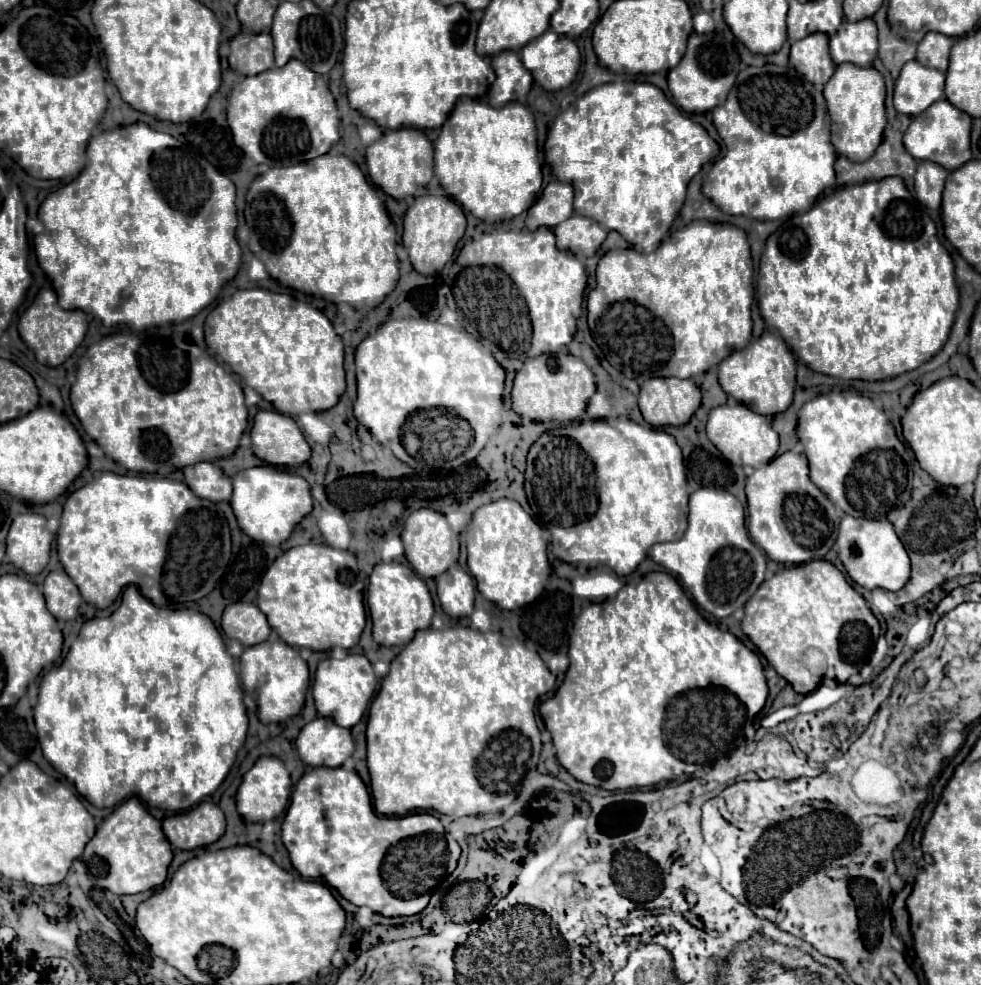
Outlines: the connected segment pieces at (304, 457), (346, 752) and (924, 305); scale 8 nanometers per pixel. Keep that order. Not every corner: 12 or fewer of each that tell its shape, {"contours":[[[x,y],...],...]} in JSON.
{"contours":[[[262,410],[254,454],[272,466],[300,466],[310,446],[298,424]],[[320,716],[300,730],[304,764],[336,768],[352,756],[348,728]],[[900,176],[766,240],[766,326],[816,372],[942,350],[954,262]]]}

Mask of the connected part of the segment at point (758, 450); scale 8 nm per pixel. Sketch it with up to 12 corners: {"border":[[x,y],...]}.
{"border":[[744,404],[718,406],[706,434],[722,456],[760,468],[778,434]]}

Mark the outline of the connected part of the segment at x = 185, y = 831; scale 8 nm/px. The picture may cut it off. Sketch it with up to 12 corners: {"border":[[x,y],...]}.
{"border":[[200,802],[164,818],[174,848],[216,842],[226,820],[216,804]]}

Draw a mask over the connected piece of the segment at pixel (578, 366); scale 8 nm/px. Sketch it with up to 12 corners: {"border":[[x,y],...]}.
{"border":[[572,354],[526,360],[512,410],[536,422],[576,420],[596,392]]}

